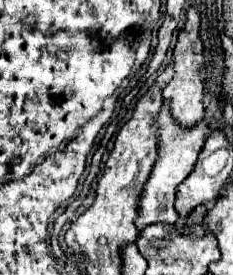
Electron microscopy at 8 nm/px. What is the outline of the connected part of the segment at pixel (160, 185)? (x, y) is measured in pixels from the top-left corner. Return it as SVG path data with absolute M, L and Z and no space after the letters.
M166 102L158 114L158 126L160 126L160 144L158 144L158 158L154 164L154 170L144 186L140 204L138 204L138 218L136 218L136 228L142 230L148 224L154 222L168 222L174 224L180 216L174 210L174 200L176 200L176 192L178 186L188 178L188 174L194 168L194 162L210 134L210 124L206 120L190 126L190 128L182 128L178 126L178 122L174 122L172 114L170 114L170 102Z

